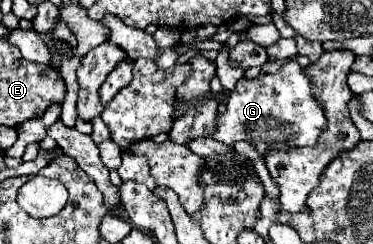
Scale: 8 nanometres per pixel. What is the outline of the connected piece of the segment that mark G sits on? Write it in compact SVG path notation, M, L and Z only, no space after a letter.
M297 62L283 64L275 74L259 74L255 78L243 78L229 94L227 112L217 118L215 140L227 146L235 142L249 142L265 158L269 152L317 146L321 132L327 128L325 108L315 96L311 82L303 74Z

